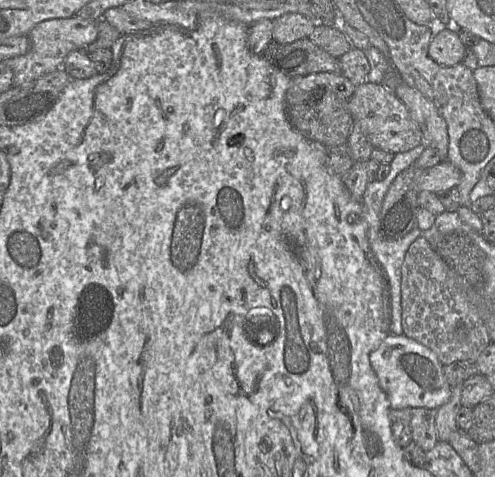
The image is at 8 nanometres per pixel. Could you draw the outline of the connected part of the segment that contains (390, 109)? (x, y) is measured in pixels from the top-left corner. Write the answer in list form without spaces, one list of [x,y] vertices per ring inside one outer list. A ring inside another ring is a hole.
[[[363,83],[357,85],[349,99],[349,111],[353,118],[353,124],[359,126],[375,149],[396,154],[410,151],[423,143],[422,132],[406,106],[383,84]]]

